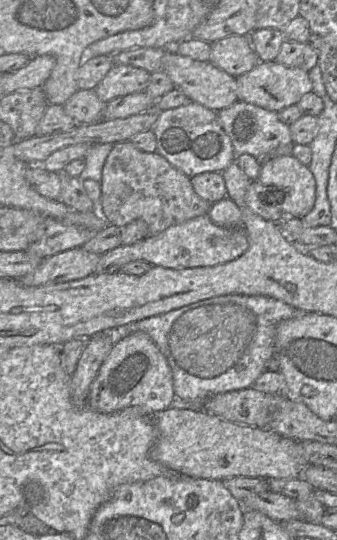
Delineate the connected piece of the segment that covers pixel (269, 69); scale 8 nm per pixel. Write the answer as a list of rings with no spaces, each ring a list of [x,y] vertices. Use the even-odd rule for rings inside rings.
[[[275,61],[259,62],[251,71],[235,78],[238,101],[244,101],[273,112],[279,112],[297,104],[304,94],[312,92],[308,72],[296,67],[287,67]]]

